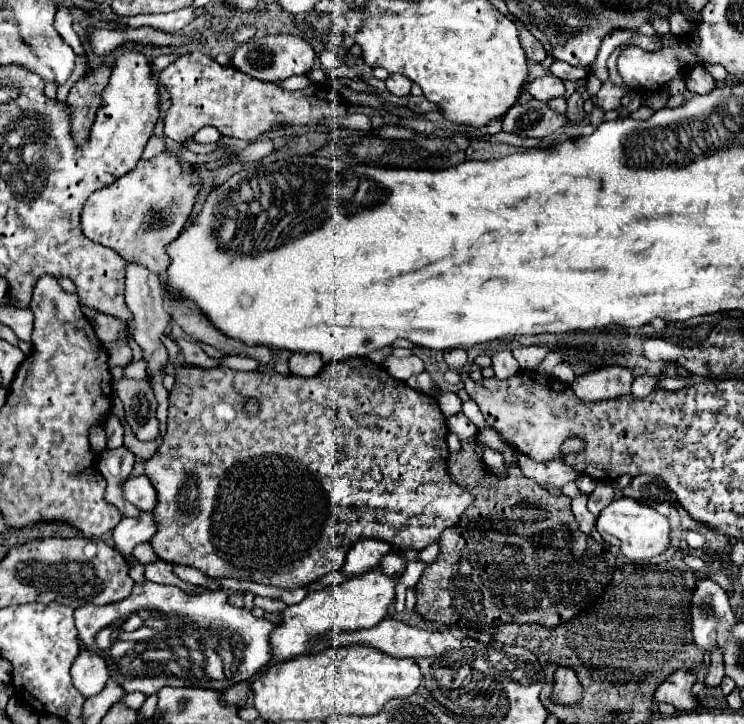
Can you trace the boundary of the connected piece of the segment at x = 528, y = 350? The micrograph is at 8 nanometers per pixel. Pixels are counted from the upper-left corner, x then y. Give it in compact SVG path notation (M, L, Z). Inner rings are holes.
M519 347L513 351L515 359L523 369L537 369L539 363L549 355L549 347Z

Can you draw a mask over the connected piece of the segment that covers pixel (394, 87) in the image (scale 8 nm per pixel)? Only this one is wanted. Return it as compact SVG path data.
M389 75L389 79L385 81L387 83L387 89L389 93L393 95L409 95L409 89L411 89L411 81L403 75Z

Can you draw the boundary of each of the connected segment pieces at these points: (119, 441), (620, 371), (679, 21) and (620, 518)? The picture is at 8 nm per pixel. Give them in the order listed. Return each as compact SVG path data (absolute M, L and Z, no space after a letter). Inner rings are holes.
M117 417L107 419L105 431L107 431L107 449L117 449L123 445L123 427Z
M605 365L603 369L579 375L571 387L583 401L603 401L615 399L619 395L629 395L633 379L635 377L627 367Z
M675 13L671 15L671 19L669 19L669 23L671 23L671 32L675 33L675 35L685 35L687 31L691 29L691 23L687 20L687 18L682 13Z
M621 497L613 503L609 503L601 515L597 517L597 531L601 533L603 541L609 545L617 545L619 551L633 559L633 561L643 561L651 559L655 555L661 555L669 547L669 521L667 517L659 515L657 511L651 511L651 507L645 507L637 503L635 499Z

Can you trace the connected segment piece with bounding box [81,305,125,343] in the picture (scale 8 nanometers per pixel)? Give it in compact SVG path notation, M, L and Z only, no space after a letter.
M81 305L81 311L83 311L83 315L93 323L97 337L99 337L99 341L103 341L103 343L115 341L115 339L119 337L119 333L125 331L123 323L119 323L115 317L109 317L109 315L105 315L105 313L101 313L101 311L95 311L95 309L91 309L91 307L85 307L85 305Z

